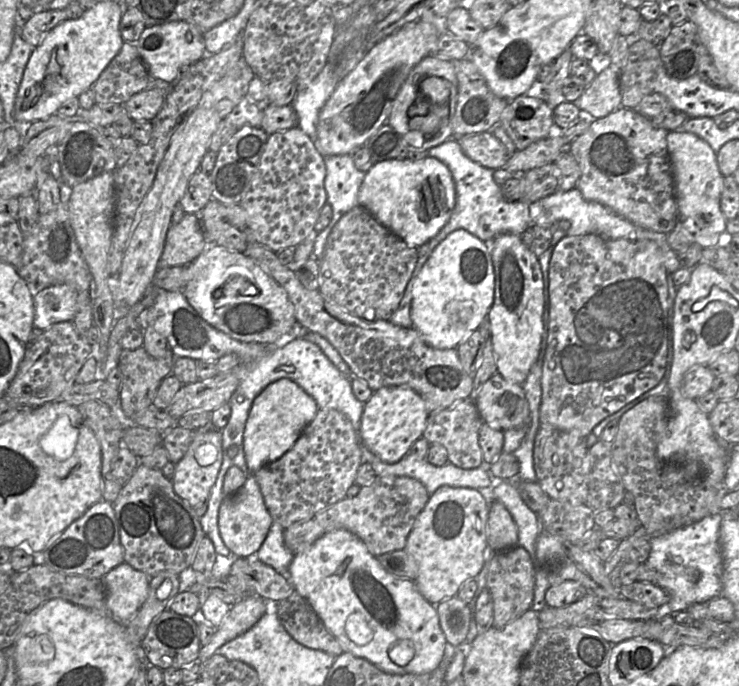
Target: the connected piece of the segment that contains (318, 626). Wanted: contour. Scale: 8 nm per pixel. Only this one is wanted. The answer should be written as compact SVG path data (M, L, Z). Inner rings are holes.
M293 590L287 598L273 602L273 605L280 622L296 642L335 657L343 653L339 641L297 591Z

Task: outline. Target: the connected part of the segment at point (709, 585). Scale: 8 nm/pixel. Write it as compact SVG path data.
M723 513L712 514L649 540L650 553L645 564L657 571L657 585L668 591L672 613L686 611L691 604L707 603L722 594L723 559L719 545L722 516Z

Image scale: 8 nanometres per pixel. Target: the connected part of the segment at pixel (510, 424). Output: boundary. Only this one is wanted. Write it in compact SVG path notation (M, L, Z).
M496 372L482 385L478 391L474 391L474 393L476 408L480 414L480 417L483 422L488 424L491 428L505 431L524 426L528 423L529 430L530 408L521 385L505 380L499 373Z

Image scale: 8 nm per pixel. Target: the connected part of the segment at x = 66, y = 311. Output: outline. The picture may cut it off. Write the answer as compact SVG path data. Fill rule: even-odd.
M66 284L49 286L32 296L33 327L43 331L51 325L73 321L76 313L76 293Z

